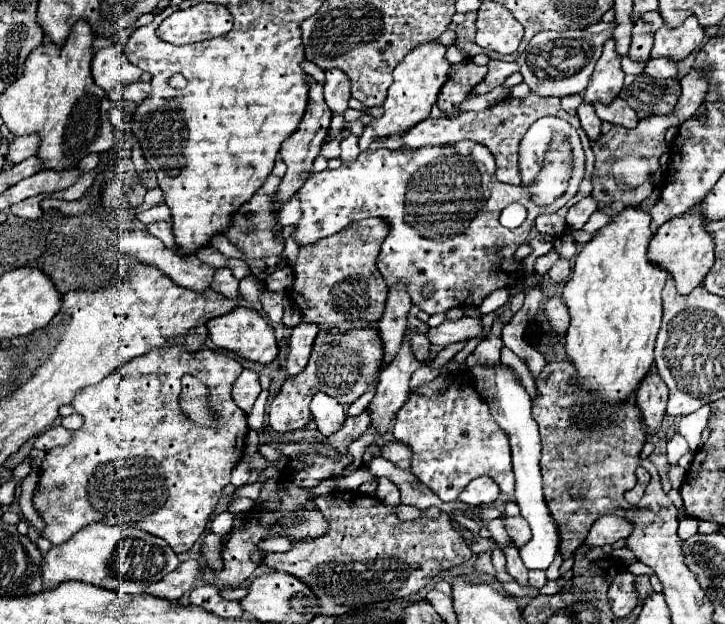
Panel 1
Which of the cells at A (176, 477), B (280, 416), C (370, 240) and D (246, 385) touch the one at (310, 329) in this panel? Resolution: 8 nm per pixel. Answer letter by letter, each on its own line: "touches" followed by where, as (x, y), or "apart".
A: apart
B: touches (309, 355)
C: touches (312, 321)
D: apart

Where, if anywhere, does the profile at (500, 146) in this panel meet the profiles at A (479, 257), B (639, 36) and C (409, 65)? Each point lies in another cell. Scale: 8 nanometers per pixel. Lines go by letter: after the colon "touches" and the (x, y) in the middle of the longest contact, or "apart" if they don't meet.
A: touches (475, 142)
B: apart
C: touches (413, 125)

